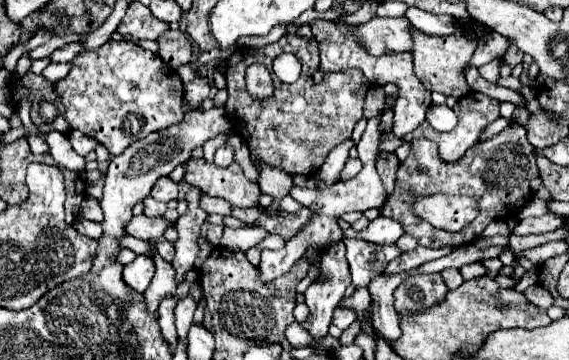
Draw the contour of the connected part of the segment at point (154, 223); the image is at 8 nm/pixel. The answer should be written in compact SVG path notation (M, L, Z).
M145 215L139 217L131 217L131 221L125 225L125 231L135 237L135 239L147 239L147 241L159 241L163 237L163 231L169 227L171 223L165 221L163 217L157 219L149 219Z

